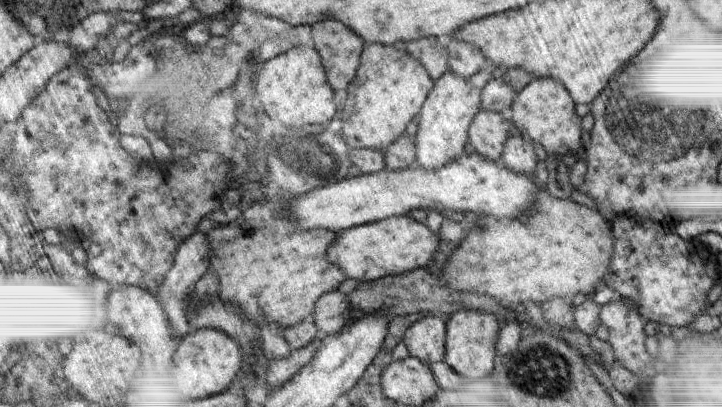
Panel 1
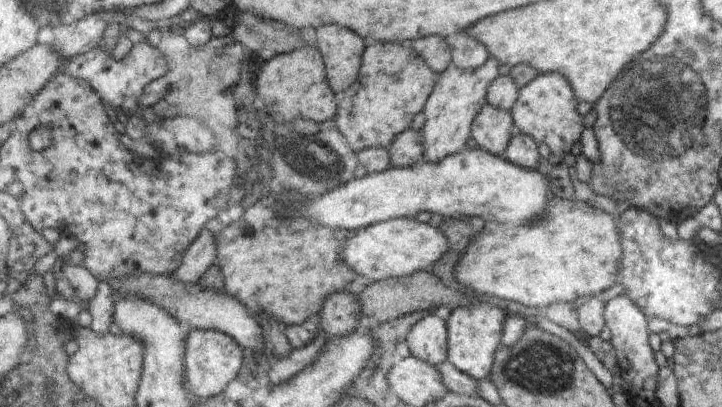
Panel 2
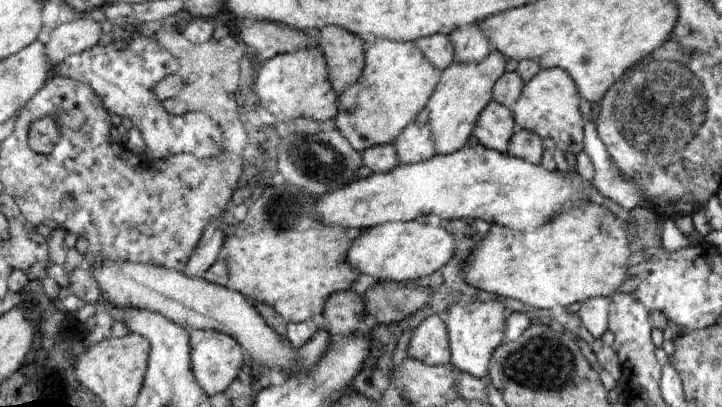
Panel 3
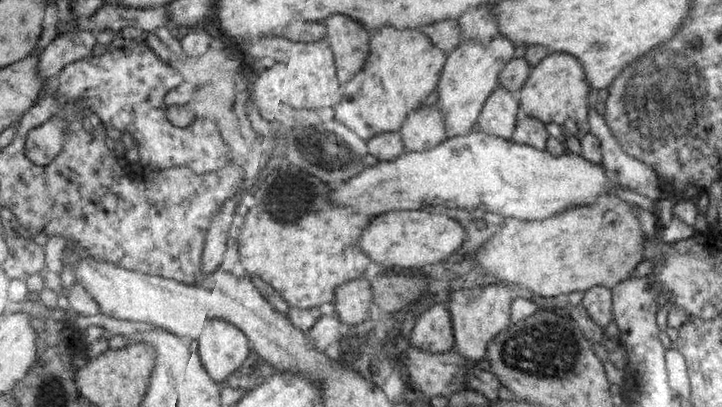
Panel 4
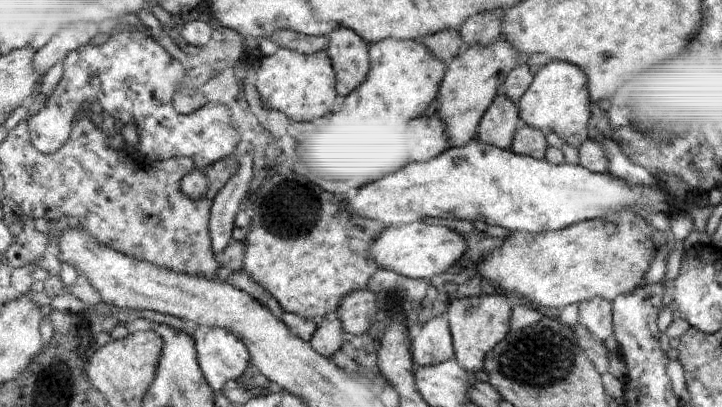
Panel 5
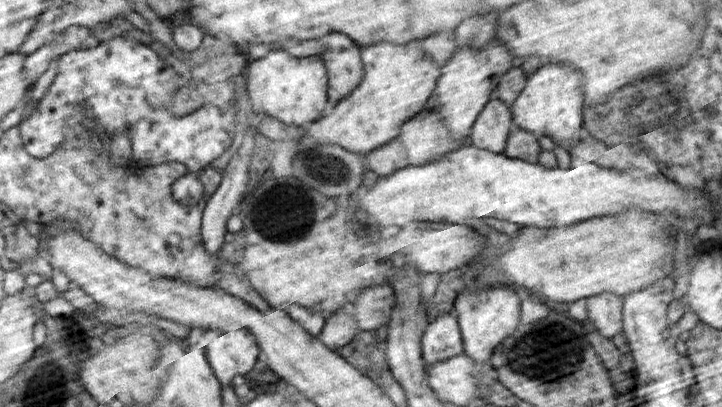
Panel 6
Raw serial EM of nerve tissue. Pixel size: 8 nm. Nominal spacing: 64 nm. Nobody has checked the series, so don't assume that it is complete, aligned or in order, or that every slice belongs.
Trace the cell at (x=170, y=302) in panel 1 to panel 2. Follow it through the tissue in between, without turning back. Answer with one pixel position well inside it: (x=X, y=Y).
(x=198, y=259)

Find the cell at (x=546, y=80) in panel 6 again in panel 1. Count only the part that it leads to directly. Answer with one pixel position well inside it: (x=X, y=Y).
(x=544, y=111)

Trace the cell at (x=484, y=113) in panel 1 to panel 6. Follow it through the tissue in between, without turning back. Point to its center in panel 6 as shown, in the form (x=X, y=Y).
(x=493, y=130)

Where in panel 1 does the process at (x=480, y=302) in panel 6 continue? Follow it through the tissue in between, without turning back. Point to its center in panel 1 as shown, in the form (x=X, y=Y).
(x=472, y=335)

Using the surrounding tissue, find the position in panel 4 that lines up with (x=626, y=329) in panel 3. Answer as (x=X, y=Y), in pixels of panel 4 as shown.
(x=629, y=318)

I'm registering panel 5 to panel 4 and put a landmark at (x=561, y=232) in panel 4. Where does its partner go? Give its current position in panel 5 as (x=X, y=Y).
(x=558, y=243)

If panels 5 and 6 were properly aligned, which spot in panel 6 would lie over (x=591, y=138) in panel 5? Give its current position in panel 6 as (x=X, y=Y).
(x=583, y=142)

